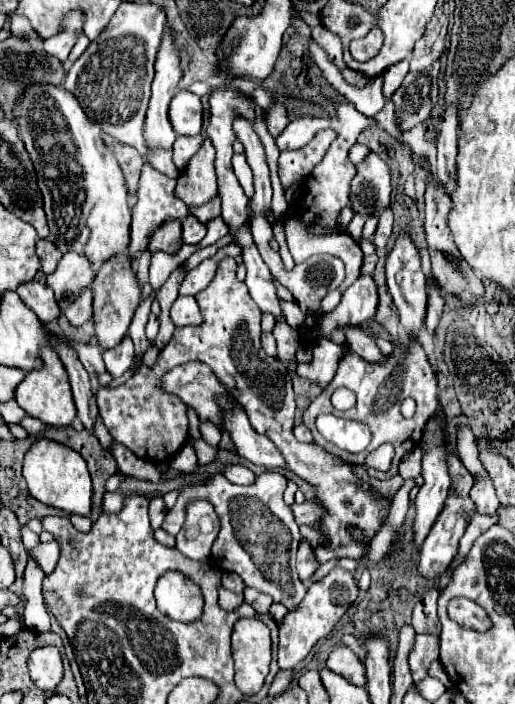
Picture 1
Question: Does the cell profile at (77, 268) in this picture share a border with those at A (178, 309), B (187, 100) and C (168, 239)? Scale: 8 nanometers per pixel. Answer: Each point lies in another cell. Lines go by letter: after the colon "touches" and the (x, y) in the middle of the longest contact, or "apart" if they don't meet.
A: apart
B: apart
C: apart

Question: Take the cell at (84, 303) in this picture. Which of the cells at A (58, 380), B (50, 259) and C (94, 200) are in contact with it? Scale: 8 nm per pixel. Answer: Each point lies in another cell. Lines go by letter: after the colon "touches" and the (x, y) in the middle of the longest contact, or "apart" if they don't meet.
A: apart
B: apart
C: apart

